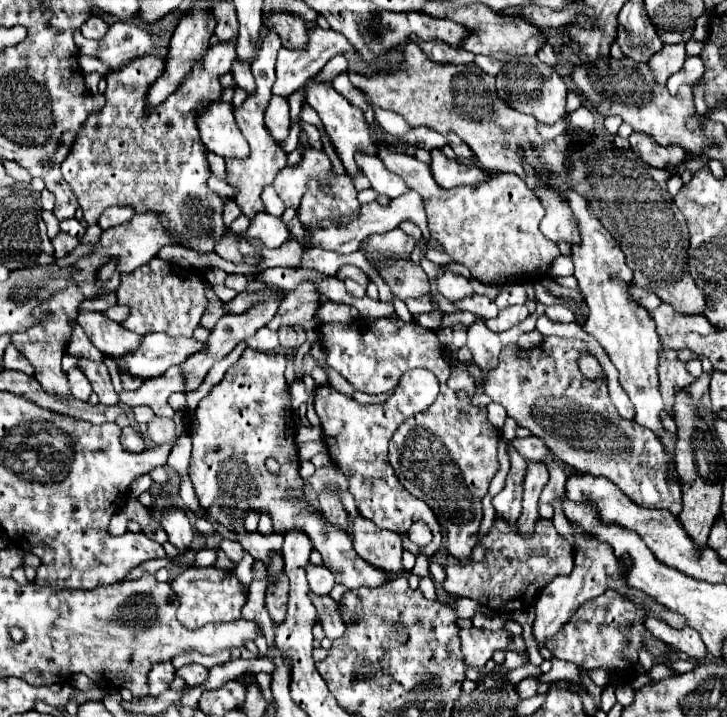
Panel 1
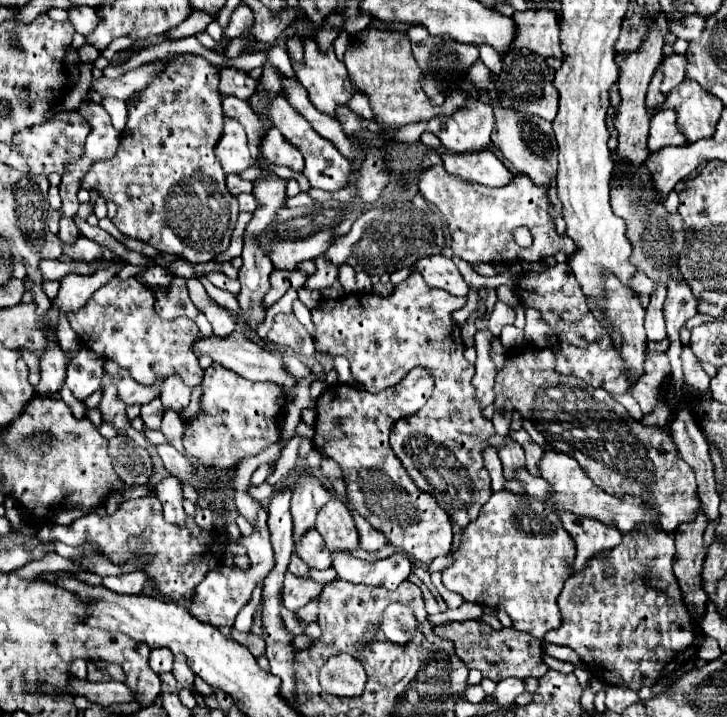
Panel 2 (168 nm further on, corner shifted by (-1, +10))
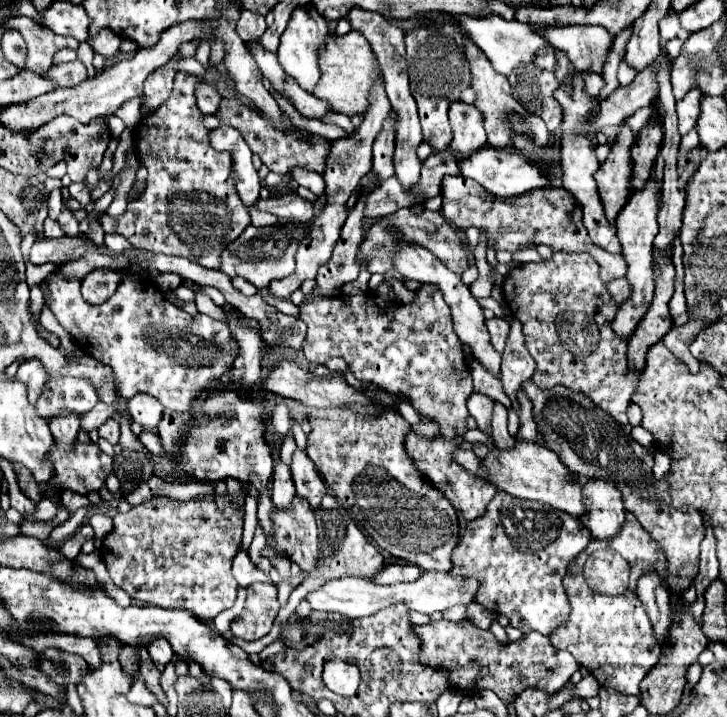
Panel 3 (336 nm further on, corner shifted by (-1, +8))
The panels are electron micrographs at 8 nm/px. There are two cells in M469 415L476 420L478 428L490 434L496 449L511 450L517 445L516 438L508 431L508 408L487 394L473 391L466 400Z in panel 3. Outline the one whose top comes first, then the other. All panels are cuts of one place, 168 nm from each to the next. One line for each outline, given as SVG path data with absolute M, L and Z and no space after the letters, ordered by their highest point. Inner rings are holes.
M473 391L466 400L469 415L476 420L478 428L484 430L491 436L492 432L492 417L495 406L495 400L487 394Z
M495 401L492 417L492 440L496 449L511 450L517 445L516 438L508 431L508 408Z

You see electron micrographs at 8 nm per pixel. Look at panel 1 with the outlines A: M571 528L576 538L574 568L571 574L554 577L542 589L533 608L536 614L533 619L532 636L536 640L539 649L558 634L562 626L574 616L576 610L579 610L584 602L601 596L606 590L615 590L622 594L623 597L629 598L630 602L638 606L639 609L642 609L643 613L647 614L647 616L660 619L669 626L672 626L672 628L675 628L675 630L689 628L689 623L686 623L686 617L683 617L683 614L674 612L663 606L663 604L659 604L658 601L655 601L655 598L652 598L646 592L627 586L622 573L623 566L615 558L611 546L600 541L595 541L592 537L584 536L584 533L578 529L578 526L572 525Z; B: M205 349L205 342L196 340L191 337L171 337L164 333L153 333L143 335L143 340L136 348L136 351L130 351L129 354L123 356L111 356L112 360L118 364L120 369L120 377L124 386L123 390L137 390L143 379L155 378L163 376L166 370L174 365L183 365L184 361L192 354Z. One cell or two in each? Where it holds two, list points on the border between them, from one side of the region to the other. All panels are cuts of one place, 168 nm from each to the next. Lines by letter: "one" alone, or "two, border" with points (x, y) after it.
A: one
B: two, border (120, 370), (124, 368), (132, 376), (143, 378)

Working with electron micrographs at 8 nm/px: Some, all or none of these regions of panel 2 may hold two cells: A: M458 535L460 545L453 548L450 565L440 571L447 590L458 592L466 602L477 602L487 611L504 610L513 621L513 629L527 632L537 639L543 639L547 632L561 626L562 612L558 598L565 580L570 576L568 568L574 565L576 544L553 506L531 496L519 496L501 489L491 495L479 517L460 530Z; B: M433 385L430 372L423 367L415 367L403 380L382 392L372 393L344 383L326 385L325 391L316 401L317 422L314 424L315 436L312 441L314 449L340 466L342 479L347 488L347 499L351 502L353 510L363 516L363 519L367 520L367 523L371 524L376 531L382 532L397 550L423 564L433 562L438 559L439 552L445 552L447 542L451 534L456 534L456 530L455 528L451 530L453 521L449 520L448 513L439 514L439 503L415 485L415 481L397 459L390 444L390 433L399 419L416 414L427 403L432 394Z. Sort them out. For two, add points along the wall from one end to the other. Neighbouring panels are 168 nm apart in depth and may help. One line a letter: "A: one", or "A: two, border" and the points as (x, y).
A: one
B: one

